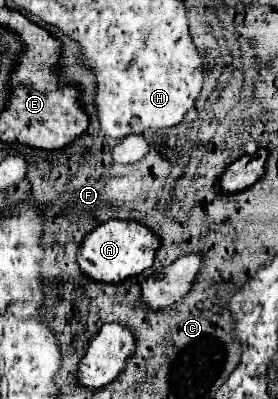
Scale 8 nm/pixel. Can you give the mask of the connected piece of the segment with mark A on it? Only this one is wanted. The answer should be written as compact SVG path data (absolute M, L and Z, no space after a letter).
M109 219L107 223L93 229L85 235L83 243L77 249L77 263L85 277L103 283L119 283L127 277L139 275L149 269L155 261L155 253L159 249L159 239L141 223L135 221L119 221Z

